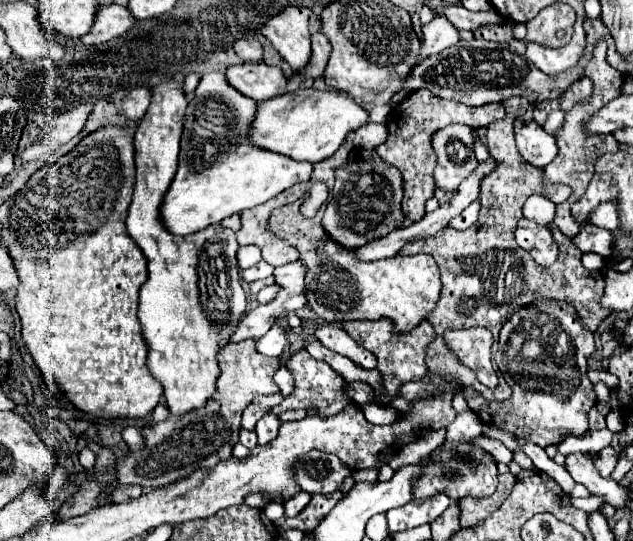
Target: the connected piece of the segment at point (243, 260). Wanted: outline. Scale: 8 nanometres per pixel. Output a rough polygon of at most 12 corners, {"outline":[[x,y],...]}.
{"outline":[[242,246],[238,262],[242,270],[262,260],[258,246]]}

